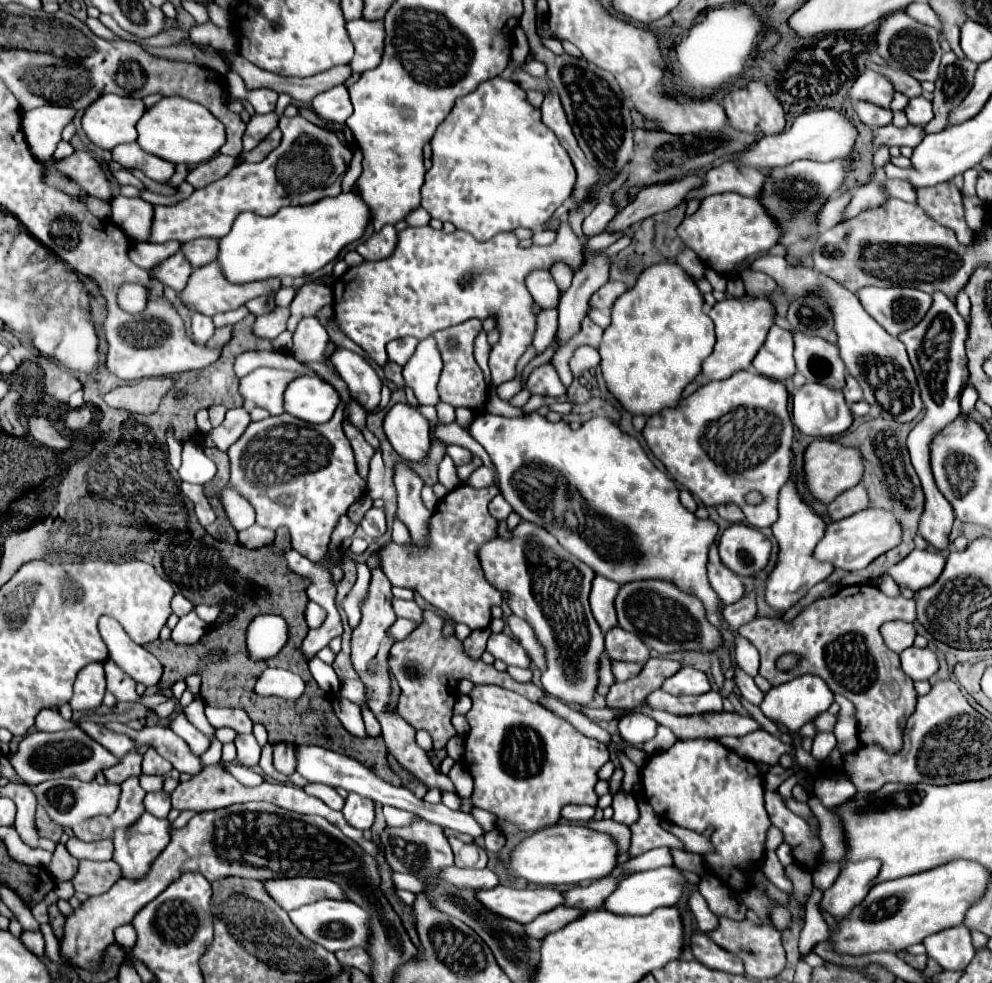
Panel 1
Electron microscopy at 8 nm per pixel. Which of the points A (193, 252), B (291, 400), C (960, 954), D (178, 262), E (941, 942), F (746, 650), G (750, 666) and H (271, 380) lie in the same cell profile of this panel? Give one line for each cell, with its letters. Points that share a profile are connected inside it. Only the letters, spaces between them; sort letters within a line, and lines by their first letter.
A
B
C E
D
F G
H

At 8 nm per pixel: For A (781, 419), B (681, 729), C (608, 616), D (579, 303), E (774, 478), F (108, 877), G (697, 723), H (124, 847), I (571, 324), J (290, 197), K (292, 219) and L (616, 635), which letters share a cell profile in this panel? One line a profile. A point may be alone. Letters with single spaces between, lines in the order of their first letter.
A E
B G
C
D I
F
H
J
K
L

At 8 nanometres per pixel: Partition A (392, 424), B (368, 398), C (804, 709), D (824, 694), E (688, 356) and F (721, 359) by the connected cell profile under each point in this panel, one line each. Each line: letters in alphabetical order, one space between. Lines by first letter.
A
B
C D
E
F

